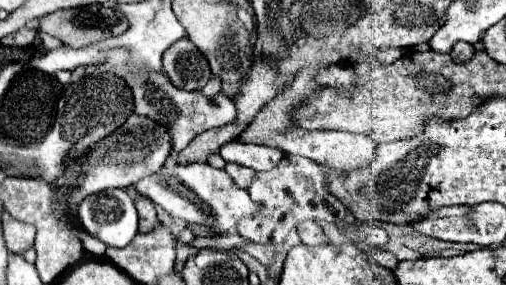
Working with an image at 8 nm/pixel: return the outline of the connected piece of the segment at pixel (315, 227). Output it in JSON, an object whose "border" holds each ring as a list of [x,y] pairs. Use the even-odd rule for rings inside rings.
{"border":[[[303,220],[301,224],[297,224],[297,232],[299,232],[301,242],[307,244],[307,246],[319,246],[327,240],[321,226],[313,220]]]}

